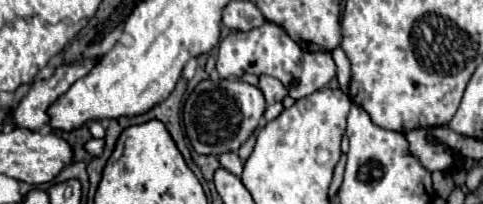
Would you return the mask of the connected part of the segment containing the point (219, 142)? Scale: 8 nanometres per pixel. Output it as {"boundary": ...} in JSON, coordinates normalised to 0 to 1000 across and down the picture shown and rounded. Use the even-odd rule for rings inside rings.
{"boundary":[[[495,382],[453,392],[441,412],[437,392],[420,392],[391,461],[379,529],[383,647],[408,755],[441,755],[458,765],[466,745],[491,745],[499,706],[524,657],[524,637],[540,608],[549,549],[545,451],[532,422],[499,402]]]}

